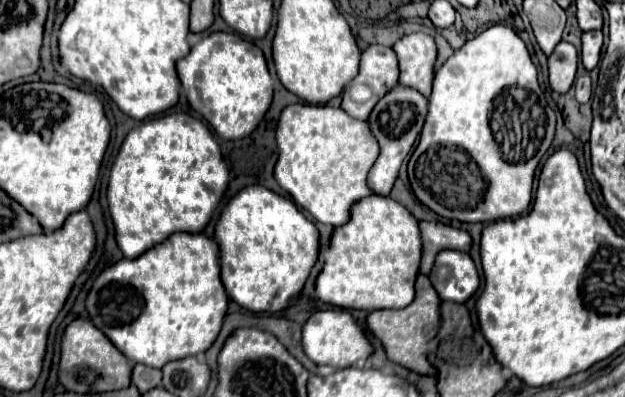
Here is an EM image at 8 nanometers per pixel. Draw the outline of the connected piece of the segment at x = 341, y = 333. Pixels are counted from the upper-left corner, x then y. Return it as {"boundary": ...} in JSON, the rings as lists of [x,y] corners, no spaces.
{"boundary":[[[328,309],[328,311],[314,313],[302,329],[302,343],[304,343],[306,355],[316,365],[330,365],[334,369],[352,367],[358,361],[366,361],[374,353],[374,347],[366,337],[366,331],[344,309],[338,309],[338,311]]]}

